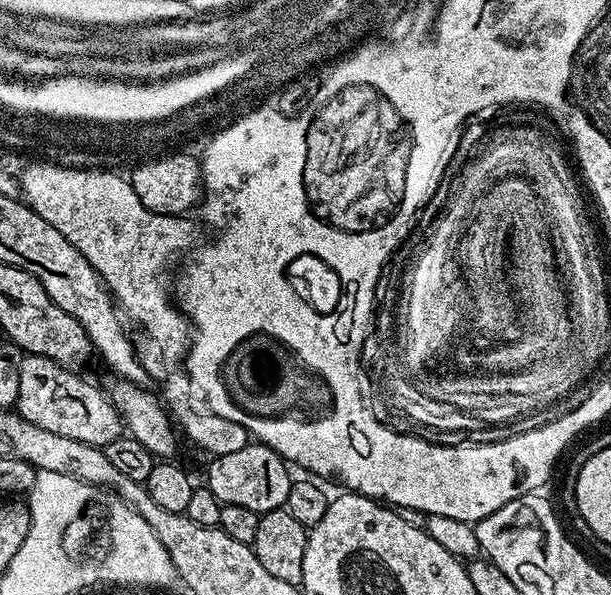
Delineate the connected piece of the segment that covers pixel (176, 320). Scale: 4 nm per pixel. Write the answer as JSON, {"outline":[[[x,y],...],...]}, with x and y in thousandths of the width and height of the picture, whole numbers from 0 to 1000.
{"outline":[[[59,274],[65,276],[52,276],[39,291],[31,291],[38,334],[47,350],[75,366],[75,373],[82,373],[82,380],[88,380],[88,387],[95,387],[147,447],[154,447],[195,523],[236,556],[236,566],[221,573],[224,593],[242,632],[262,644],[259,659],[265,677],[293,724],[301,724],[331,758],[340,760],[342,768],[396,756],[396,750],[409,745],[409,728],[398,716],[378,719],[372,704],[345,696],[326,699],[308,681],[311,640],[304,607],[318,551],[278,496],[275,455],[290,449],[295,424],[306,425],[322,408],[322,371],[308,370],[314,366],[306,361],[259,363],[247,356],[232,346],[226,326],[219,326],[214,301],[203,297],[201,303],[193,291],[183,289],[190,286]]]}

